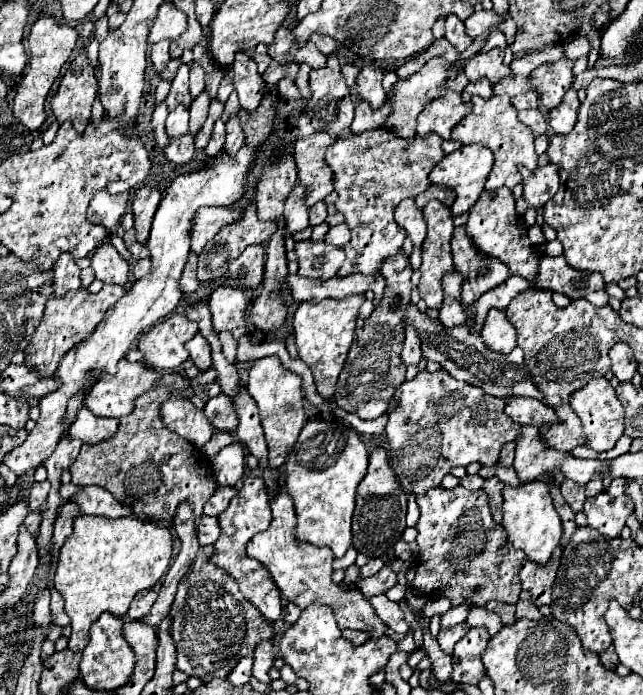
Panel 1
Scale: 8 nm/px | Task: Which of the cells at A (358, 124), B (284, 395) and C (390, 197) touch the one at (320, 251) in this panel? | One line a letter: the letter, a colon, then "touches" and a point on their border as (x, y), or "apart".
A: apart
B: apart
C: touches (344, 260)

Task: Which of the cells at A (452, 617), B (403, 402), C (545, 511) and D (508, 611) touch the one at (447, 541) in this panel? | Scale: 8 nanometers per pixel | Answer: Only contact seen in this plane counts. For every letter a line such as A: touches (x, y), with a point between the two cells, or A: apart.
A: touches (463, 603)
B: touches (428, 491)
C: touches (510, 543)
D: touches (499, 601)

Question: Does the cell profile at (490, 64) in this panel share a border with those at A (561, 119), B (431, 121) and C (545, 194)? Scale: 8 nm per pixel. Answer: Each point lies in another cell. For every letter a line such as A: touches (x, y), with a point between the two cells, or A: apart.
A: apart
B: touches (465, 74)
C: apart

